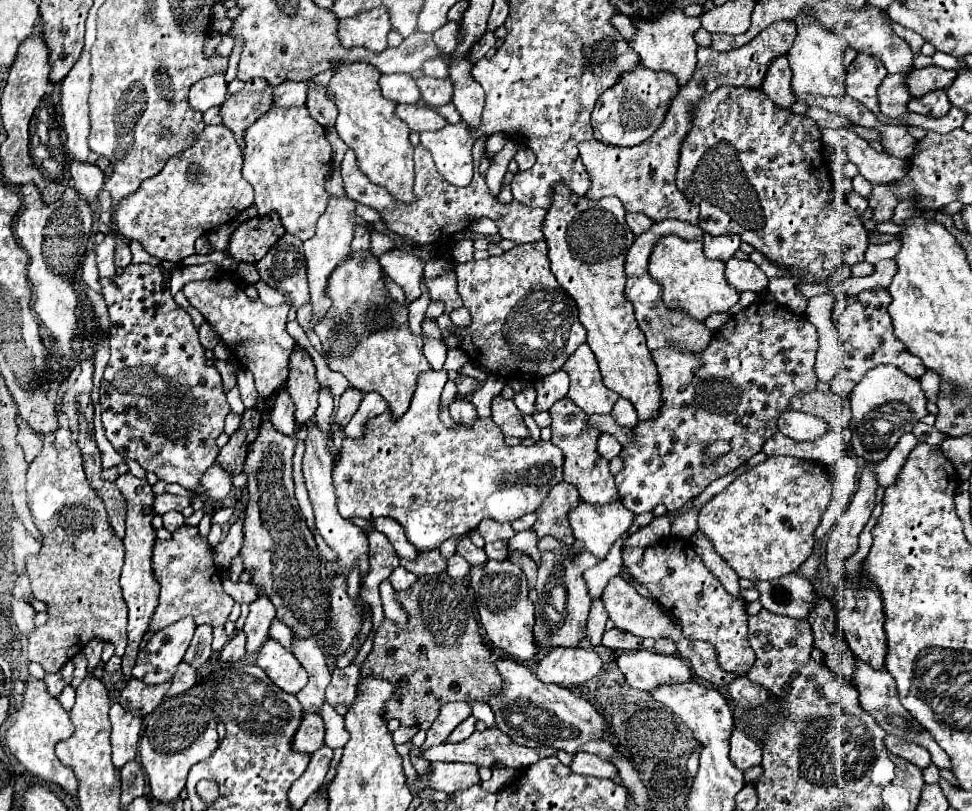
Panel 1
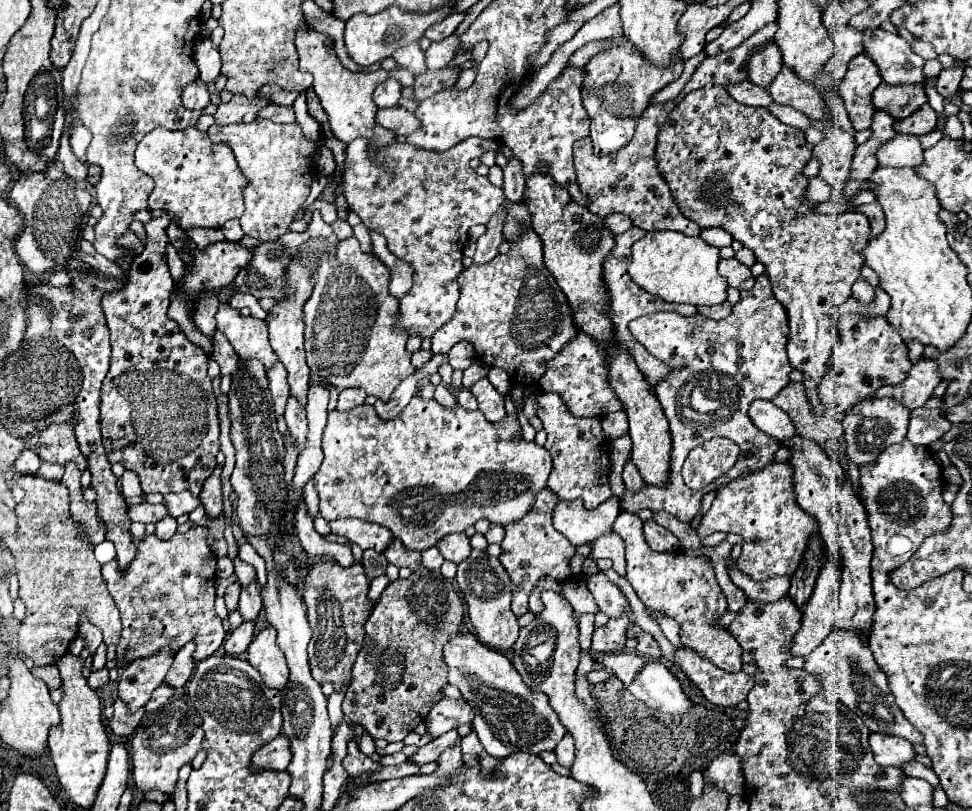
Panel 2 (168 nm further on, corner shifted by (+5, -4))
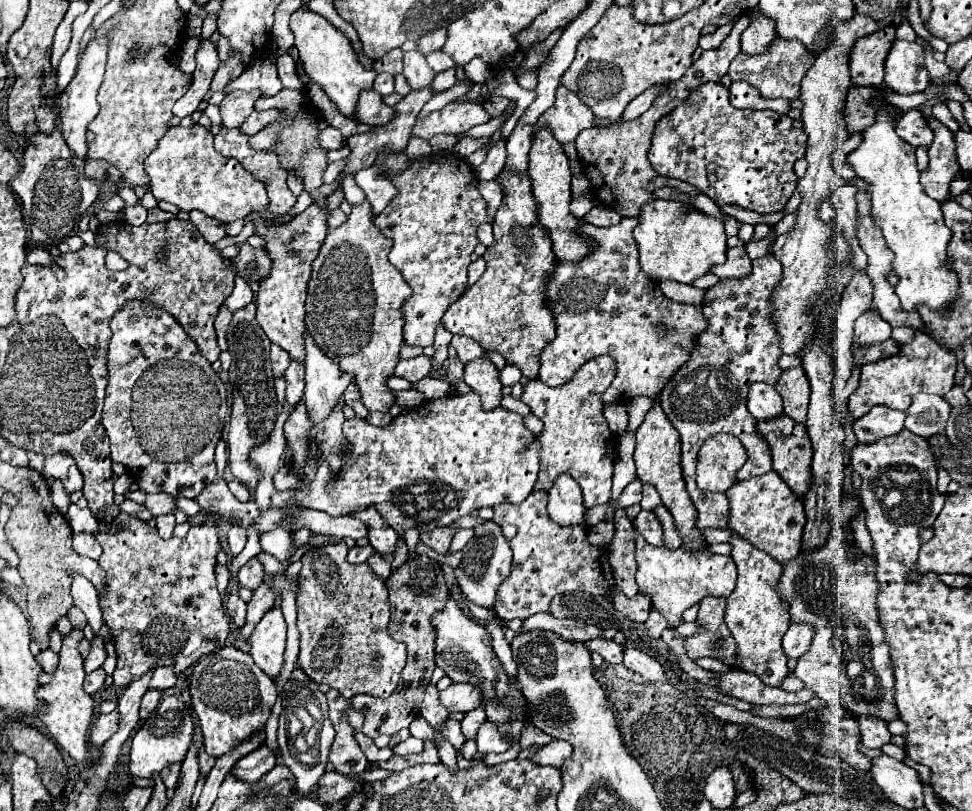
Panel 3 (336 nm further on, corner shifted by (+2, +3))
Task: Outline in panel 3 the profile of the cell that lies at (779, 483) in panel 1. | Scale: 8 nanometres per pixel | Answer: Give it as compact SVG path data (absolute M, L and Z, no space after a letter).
M769 471L761 477L737 481L725 493L729 499L729 529L747 539L757 549L765 551L777 563L785 565L801 551L801 535L805 527L803 501L789 489L789 485L775 473Z

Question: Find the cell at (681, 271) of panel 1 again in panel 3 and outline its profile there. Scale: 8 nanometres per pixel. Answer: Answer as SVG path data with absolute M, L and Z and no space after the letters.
M651 201L641 209L639 225L633 231L639 251L641 269L653 281L677 281L677 283L693 283L711 271L713 265L723 263L727 257L727 237L723 229L723 221L715 217L707 217L701 211L687 211L679 201Z

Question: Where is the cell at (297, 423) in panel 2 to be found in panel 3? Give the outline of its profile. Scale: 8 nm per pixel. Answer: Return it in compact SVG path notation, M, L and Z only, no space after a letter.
M291 361L289 369L285 371L285 381L287 381L287 403L291 407L297 407L297 403L303 399L303 391L305 391L305 373L303 373L303 365Z

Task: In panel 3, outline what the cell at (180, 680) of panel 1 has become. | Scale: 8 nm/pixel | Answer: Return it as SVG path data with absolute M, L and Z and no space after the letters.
M147 691L143 695L143 701L141 701L141 709L139 709L139 715L141 719L145 719L157 705L159 705L159 699L161 699L163 691Z

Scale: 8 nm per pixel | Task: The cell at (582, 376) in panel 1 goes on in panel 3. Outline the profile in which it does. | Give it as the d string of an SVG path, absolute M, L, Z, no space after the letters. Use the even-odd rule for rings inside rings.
M623 217L619 225L613 227L583 227L581 233L597 239L599 247L581 259L579 263L555 263L553 279L549 281L549 309L553 309L553 315L557 319L557 337L553 343L549 343L541 353L541 371L539 379L549 385L557 387L567 383L573 373L589 359L597 355L611 355L617 363L617 375L611 381L609 389L601 395L603 403L623 403L631 401L635 397L651 397L655 399L661 389L667 385L667 381L679 371L679 367L689 359L693 339L705 329L707 321L701 313L701 307L695 305L683 305L667 299L663 291L659 289L659 283L649 279L637 261L637 243L633 239L633 229L637 227L635 217ZM663 323L665 329L679 331L679 341L659 341L659 335L655 333L655 325Z

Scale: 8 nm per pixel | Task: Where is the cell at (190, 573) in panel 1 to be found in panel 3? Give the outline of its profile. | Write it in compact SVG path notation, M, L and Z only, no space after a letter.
M117 515L113 525L123 525L119 533L107 533L107 525L101 525L95 535L103 547L103 555L99 565L107 573L107 591L101 593L101 611L107 627L115 633L115 649L117 649L117 669L113 679L117 687L127 687L133 679L145 675L149 669L159 665L175 665L175 671L181 673L189 665L193 665L199 657L221 649L229 635L229 621L223 609L221 593L215 585L215 565L217 553L221 551L221 541L217 535L219 519L217 515L205 515L201 525L193 525L187 537L177 539L161 539L153 527L149 527L141 519L133 519L131 515Z

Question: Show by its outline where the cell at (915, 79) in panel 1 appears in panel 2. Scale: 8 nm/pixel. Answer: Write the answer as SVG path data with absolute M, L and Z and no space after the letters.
M882 82L872 94L872 106L876 110L888 112L894 120L904 120L916 112L928 98L924 94L924 84L918 86L886 86Z

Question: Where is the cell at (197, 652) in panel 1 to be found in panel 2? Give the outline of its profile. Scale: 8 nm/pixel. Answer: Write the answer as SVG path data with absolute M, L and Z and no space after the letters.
M194 642L182 646L182 650L174 656L174 662L172 662L172 666L170 666L168 674L166 674L166 680L164 680L168 686L182 688L188 682L188 678L190 678L190 674L194 670L192 654L194 654Z

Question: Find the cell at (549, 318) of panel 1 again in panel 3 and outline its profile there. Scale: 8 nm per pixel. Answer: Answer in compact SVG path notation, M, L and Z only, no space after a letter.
M511 175L509 179L503 179L501 185L505 187L507 195L493 221L495 243L483 255L487 261L487 269L473 287L469 287L455 303L449 305L441 319L441 325L453 335L467 335L475 339L485 351L501 353L509 365L517 365L525 377L535 379L539 375L541 351L555 339L557 329L551 309L547 307L547 283L555 271L555 255L551 251L549 237L537 225L537 205L531 195L529 177Z

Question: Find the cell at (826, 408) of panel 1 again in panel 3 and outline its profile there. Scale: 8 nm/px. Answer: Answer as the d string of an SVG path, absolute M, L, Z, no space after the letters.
M793 367L793 369L783 371L775 389L783 397L785 415L789 415L797 423L805 423L809 393L811 393L805 371L801 367Z

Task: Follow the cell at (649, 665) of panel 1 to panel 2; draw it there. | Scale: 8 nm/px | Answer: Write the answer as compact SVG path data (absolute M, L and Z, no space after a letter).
M618 652L618 654L604 654L602 664L608 672L618 676L626 686L634 680L634 672L638 672L644 664L642 656L632 652Z

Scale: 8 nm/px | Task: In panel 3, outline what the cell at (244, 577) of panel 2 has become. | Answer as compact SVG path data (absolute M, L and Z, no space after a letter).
M233 525L229 529L229 535L227 535L227 543L229 543L229 553L231 555L239 555L245 547L245 541L247 541L247 533L243 527L239 525Z

